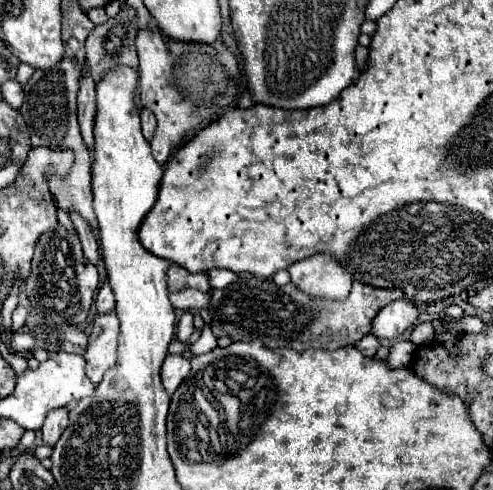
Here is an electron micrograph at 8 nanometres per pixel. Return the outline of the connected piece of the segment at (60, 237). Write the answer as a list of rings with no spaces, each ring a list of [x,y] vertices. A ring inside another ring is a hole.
[[[58,224],[54,230],[44,232],[38,238],[32,258],[32,270],[24,284],[24,294],[38,314],[50,320],[66,320],[66,324],[70,326],[80,326],[90,314],[96,288],[96,266],[86,260],[76,232],[70,232],[62,224]]]

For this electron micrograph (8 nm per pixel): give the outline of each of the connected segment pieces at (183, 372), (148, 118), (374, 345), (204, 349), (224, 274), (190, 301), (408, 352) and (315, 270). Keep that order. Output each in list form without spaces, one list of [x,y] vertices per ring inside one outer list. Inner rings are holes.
[[[174,354],[174,356],[166,356],[164,364],[162,364],[162,386],[168,394],[174,394],[176,388],[180,386],[180,382],[188,376],[190,372],[190,362],[180,356],[180,354]]]
[[[142,108],[142,110],[140,110],[140,120],[142,120],[142,134],[144,134],[146,140],[150,140],[150,136],[152,136],[154,130],[156,130],[156,116],[154,116],[150,110]]]
[[[368,334],[366,338],[362,338],[362,340],[356,344],[356,348],[358,348],[366,358],[374,358],[374,356],[376,356],[376,350],[380,348],[380,342],[378,342],[378,338],[376,338],[374,334]]]
[[[204,324],[199,339],[190,345],[190,351],[195,355],[208,353],[217,347],[217,338],[213,335],[208,324]]]
[[[214,268],[210,274],[208,274],[208,282],[210,282],[210,288],[226,288],[232,280],[236,280],[238,276],[230,270],[218,270]]]
[[[186,288],[182,292],[170,292],[170,302],[178,310],[190,310],[190,308],[208,308],[210,306],[210,294],[200,292],[194,288]]]
[[[404,340],[404,342],[398,342],[390,348],[390,354],[386,358],[386,366],[388,368],[402,368],[402,366],[408,366],[410,360],[412,360],[412,352],[414,352],[414,344],[410,340]]]
[[[310,256],[288,268],[292,282],[314,298],[344,300],[352,288],[352,276],[334,256]]]

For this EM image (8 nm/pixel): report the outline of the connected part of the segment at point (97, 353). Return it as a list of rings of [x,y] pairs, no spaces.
[[[116,312],[98,316],[94,320],[92,332],[88,336],[86,348],[86,376],[90,376],[92,384],[98,384],[106,370],[116,366],[116,344],[118,344],[118,316]]]

